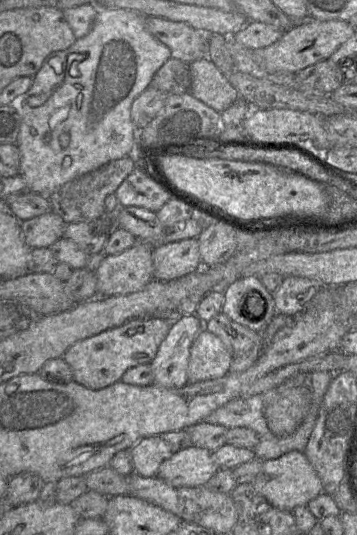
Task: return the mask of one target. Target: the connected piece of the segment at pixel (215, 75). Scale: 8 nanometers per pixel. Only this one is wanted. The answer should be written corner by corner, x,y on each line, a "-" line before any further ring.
208,57
190,62
189,70
189,93
219,113
239,98
237,89

